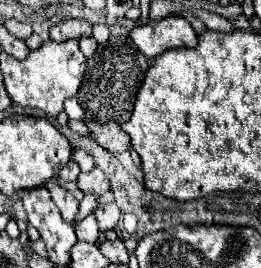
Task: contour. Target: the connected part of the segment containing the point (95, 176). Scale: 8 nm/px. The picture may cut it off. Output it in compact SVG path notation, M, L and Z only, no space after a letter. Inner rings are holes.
M96 166L92 172L88 172L88 174L80 174L78 180L76 180L76 184L78 184L78 188L80 188L84 194L94 192L94 194L102 196L104 192L110 190L108 178L104 178L104 172L102 172L98 166Z

